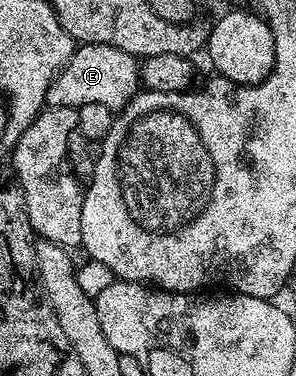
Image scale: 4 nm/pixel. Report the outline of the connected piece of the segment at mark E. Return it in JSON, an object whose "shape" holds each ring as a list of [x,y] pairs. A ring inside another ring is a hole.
{"shape":[[[94,43],[86,45],[77,44],[72,58],[64,64],[48,88],[47,104],[51,107],[70,107],[71,109],[83,110],[83,105],[105,105],[111,111],[119,111],[136,96],[141,88],[140,66],[137,58],[131,57],[126,51],[118,51],[118,47],[110,47],[106,43]]]}

